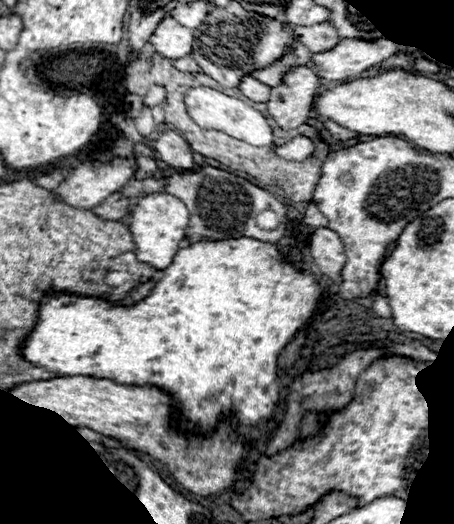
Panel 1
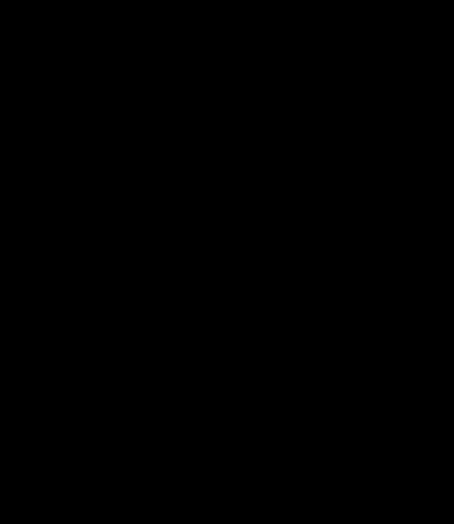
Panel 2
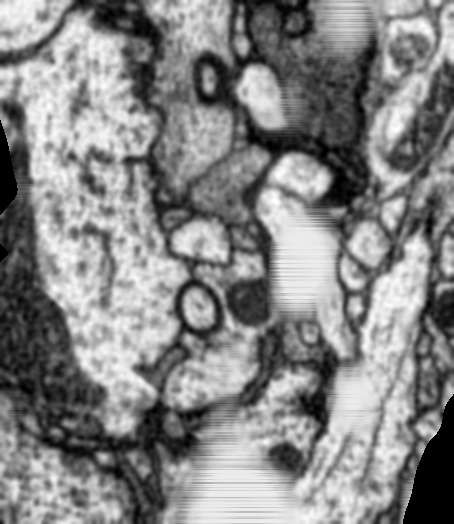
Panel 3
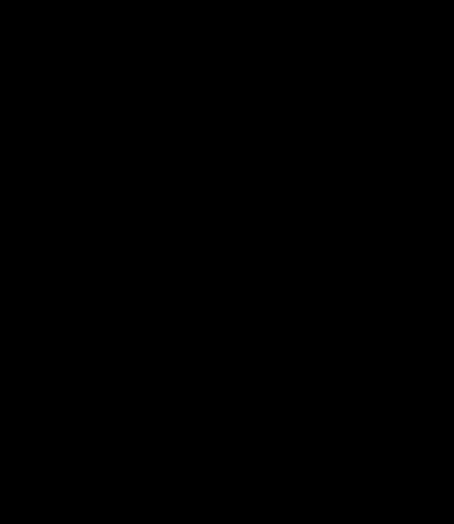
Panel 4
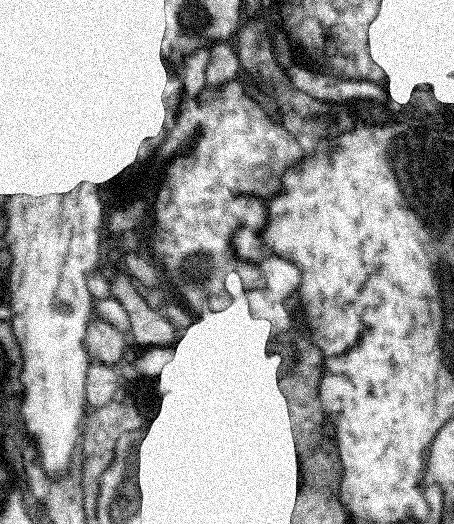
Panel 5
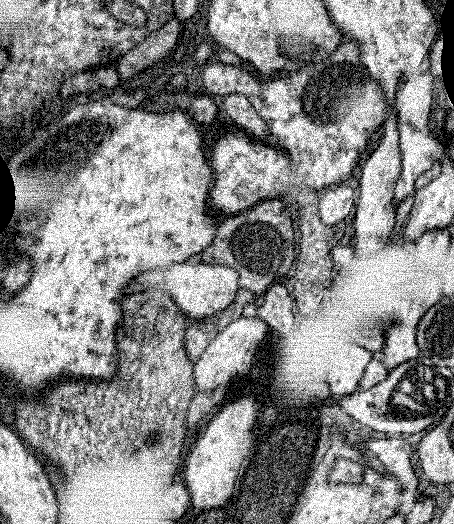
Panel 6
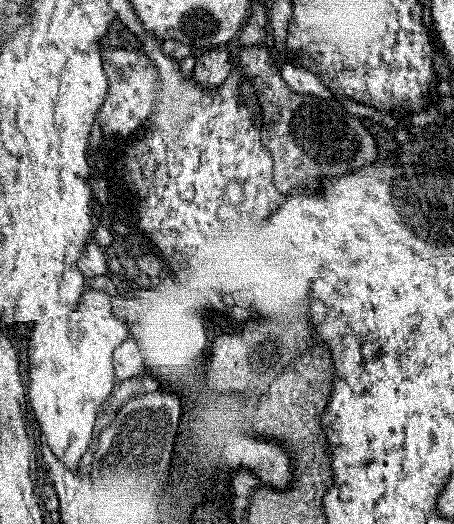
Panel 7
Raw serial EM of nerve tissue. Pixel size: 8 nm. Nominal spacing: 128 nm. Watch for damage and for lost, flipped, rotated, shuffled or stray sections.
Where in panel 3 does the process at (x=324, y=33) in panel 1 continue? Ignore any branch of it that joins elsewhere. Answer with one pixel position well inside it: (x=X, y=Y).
(x=427, y=395)

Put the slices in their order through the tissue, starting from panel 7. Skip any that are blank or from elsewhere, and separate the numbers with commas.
7, 5, 3, 6, 1

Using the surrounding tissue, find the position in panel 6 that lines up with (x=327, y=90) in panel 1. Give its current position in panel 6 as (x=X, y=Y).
(x=388, y=231)

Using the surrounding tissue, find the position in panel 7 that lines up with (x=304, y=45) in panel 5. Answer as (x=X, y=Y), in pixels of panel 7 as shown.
(x=306, y=47)

